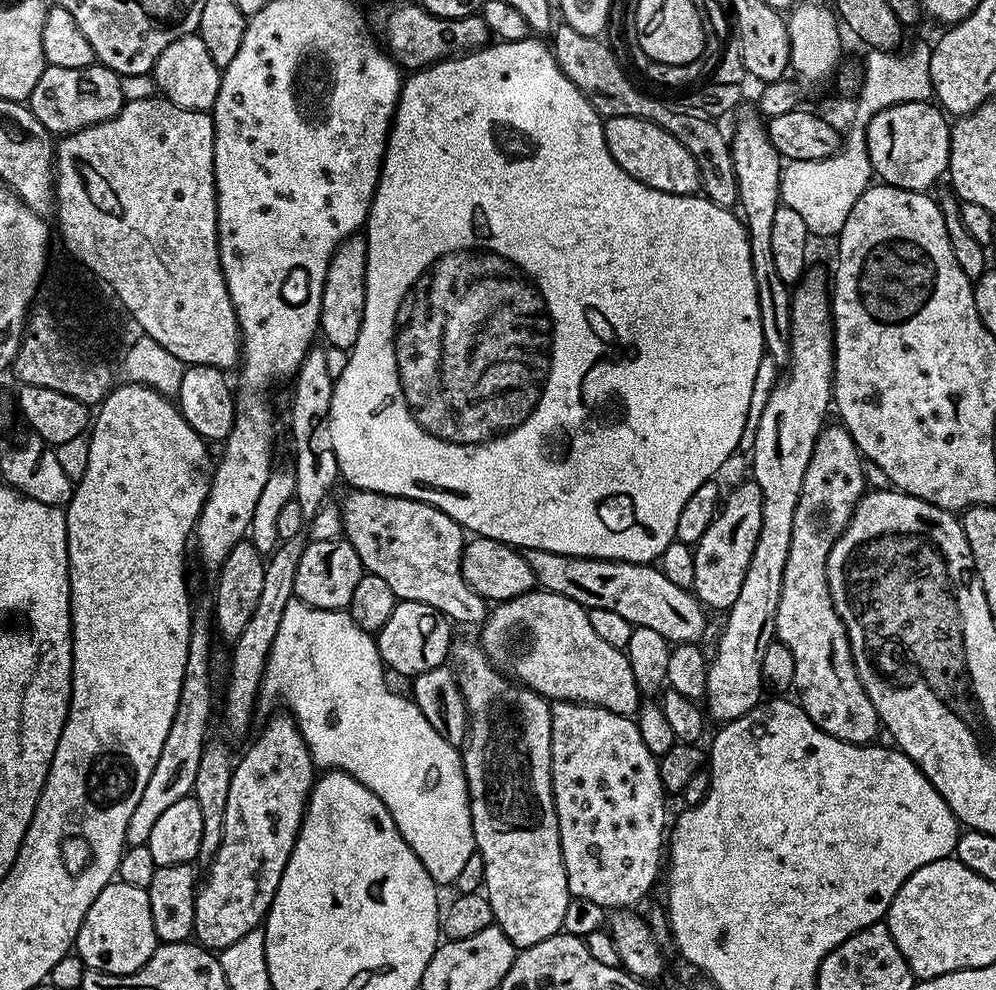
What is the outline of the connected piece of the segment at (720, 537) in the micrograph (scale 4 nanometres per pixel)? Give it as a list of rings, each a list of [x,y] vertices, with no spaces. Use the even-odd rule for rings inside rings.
[[[745,478],[732,493],[723,497],[716,516],[710,522],[706,534],[694,545],[694,582],[691,591],[705,609],[727,610],[738,602],[742,590],[742,578],[754,546],[758,542],[758,530],[762,530],[762,490],[756,481]]]

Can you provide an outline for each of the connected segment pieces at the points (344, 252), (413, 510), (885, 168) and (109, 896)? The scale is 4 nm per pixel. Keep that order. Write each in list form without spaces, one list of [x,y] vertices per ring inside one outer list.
[[[357,234],[347,236],[336,247],[329,265],[326,266],[326,278],[322,286],[320,299],[319,335],[328,339],[333,348],[351,350],[358,342],[358,334],[362,330],[362,318],[366,306],[366,270],[368,269],[368,238]]]
[[[359,490],[349,493],[340,508],[342,536],[358,550],[367,575],[382,578],[394,590],[397,601],[426,602],[426,606],[434,606],[457,625],[483,624],[490,604],[462,578],[460,563],[466,532],[460,523],[450,514],[414,498]]]
[[[910,101],[879,110],[868,122],[865,130],[868,157],[872,171],[883,183],[927,193],[947,173],[949,164],[949,117],[935,103]]]
[[[113,882],[104,887],[102,894],[94,898],[94,906],[86,910],[74,948],[89,968],[110,974],[130,974],[150,959],[157,946],[148,890]]]

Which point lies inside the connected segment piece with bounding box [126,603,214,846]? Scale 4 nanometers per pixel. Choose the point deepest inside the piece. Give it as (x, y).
(174, 773)

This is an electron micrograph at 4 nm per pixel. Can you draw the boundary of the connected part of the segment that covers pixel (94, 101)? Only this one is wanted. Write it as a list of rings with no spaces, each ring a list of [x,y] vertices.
[[[99,62],[85,68],[48,64],[42,78],[38,78],[38,86],[26,101],[28,107],[36,113],[38,122],[42,122],[42,126],[56,134],[77,132],[106,122],[114,118],[114,114],[118,114],[125,102],[120,77],[114,70]]]

